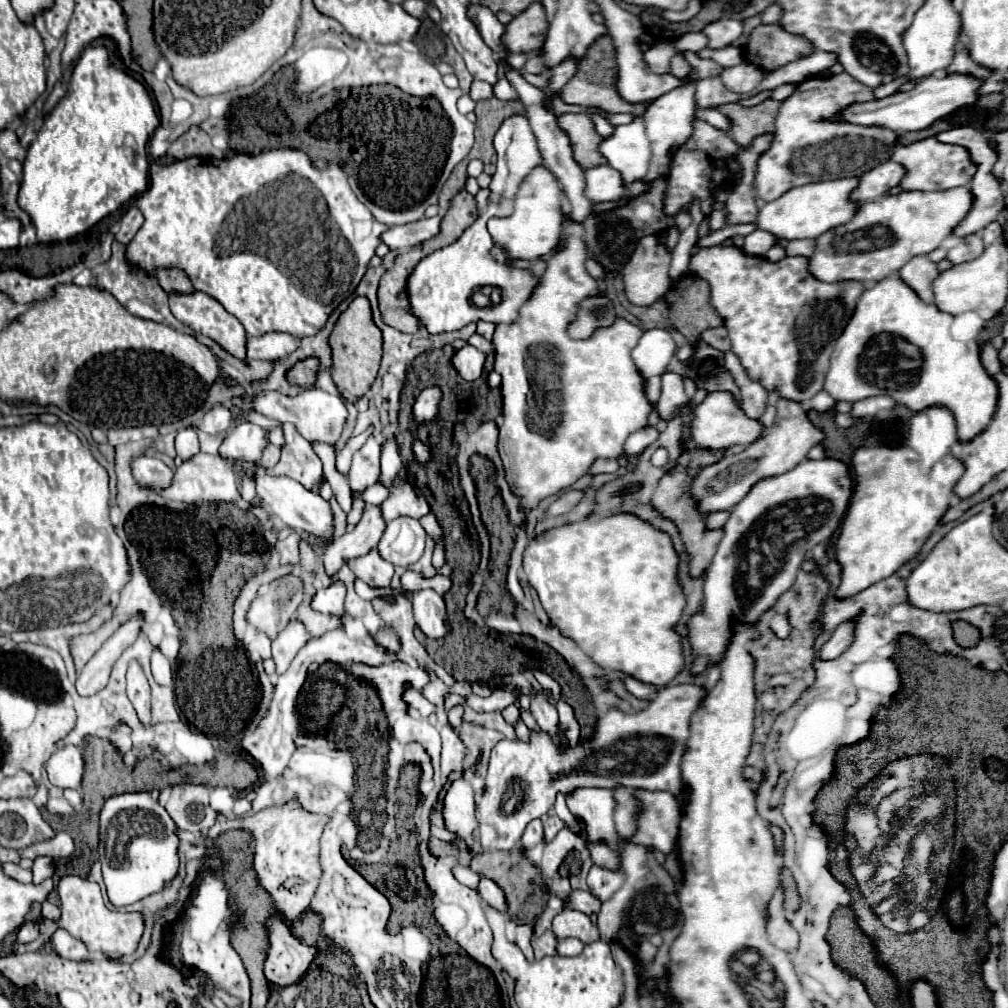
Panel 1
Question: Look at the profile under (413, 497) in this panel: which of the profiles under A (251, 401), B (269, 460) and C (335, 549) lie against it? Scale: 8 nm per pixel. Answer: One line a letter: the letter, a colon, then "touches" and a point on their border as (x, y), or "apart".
A: apart
B: apart
C: touches (380, 514)

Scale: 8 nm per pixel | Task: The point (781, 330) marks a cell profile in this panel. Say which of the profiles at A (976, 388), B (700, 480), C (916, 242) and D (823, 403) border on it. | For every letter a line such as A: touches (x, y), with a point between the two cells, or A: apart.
A: touches (840, 337)
B: touches (792, 400)
C: touches (832, 281)
D: touches (814, 395)

